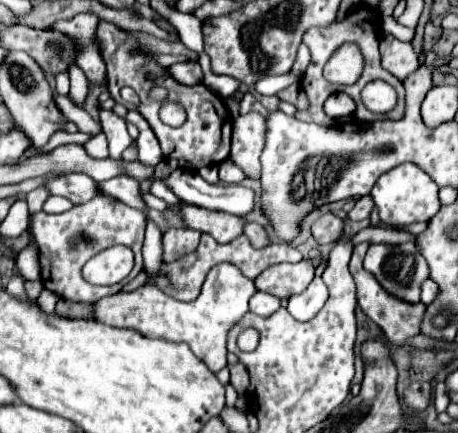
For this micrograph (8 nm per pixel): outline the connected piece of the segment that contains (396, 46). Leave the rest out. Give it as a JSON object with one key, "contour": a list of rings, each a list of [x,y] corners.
{"contour":[[[392,35],[380,37],[380,53],[384,59],[384,69],[396,75],[400,81],[404,81],[408,73],[418,69],[418,55],[414,53],[412,45],[402,43]]]}

